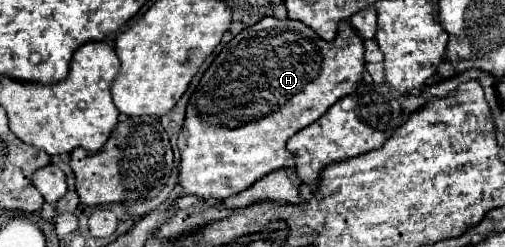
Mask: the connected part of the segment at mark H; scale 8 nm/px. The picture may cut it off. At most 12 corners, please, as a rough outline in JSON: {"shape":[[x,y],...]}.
{"shape":[[263,18],[211,62],[179,132],[181,196],[225,200],[365,70]]}

